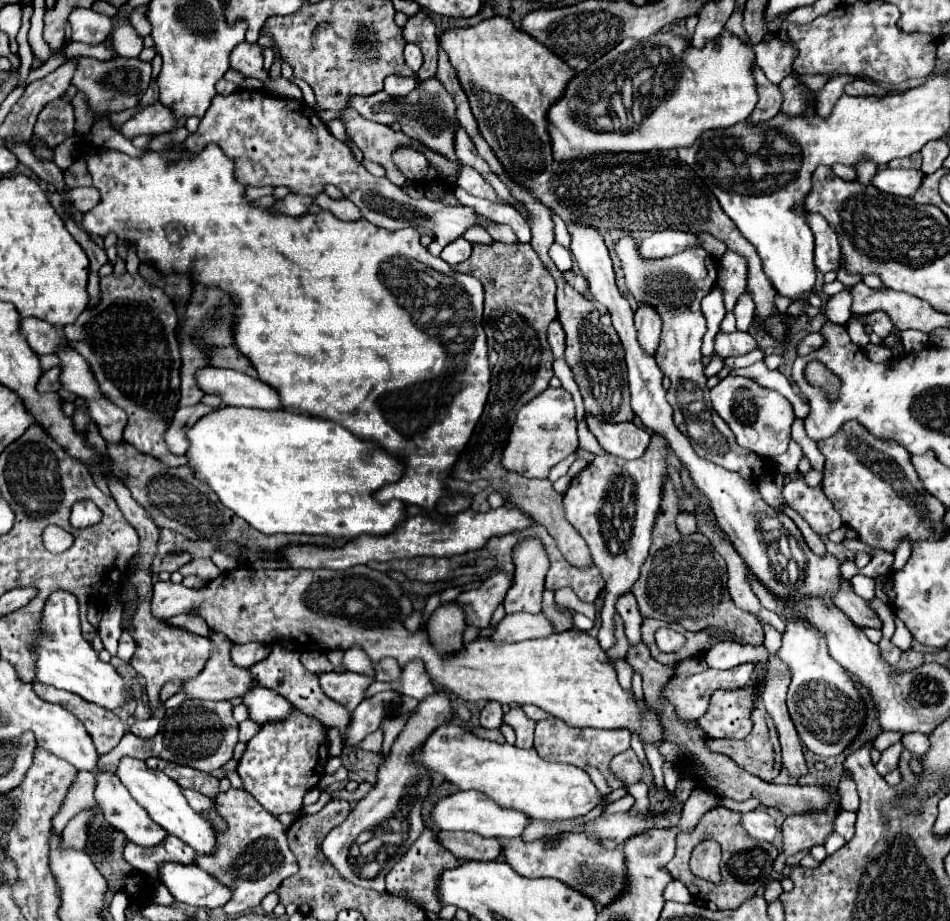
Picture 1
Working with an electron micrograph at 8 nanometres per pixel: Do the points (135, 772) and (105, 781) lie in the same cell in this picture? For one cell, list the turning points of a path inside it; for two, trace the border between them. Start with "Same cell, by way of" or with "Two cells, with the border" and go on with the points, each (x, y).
Two cells, with the border (117, 773), (122, 784), (130, 791), (132, 798), (140, 806), (143, 806), (143, 809), (147, 810), (150, 818), (153, 818), (156, 823)

